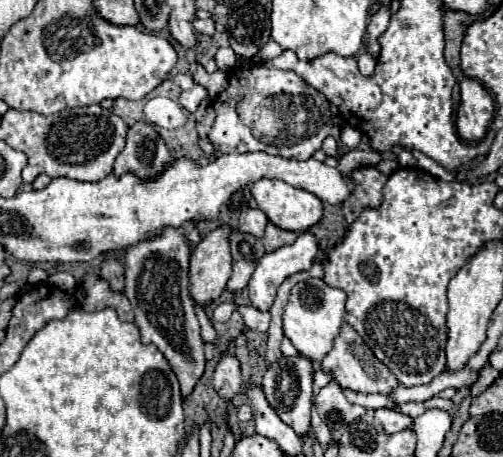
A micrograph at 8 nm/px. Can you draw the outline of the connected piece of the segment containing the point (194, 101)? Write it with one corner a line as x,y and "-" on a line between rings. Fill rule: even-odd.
195,85
191,91
183,91
179,95
179,103
189,111
189,113
195,113
197,107
201,105
201,101
207,97
207,91
201,87
201,85

